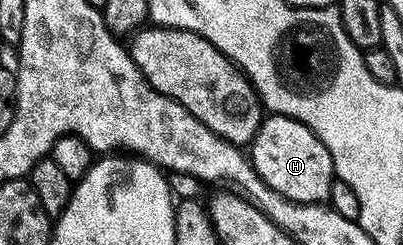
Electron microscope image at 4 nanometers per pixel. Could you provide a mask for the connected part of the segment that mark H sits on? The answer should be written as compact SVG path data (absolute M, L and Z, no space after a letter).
M269 115L250 145L250 159L256 173L271 188L299 204L328 204L332 184L338 180L330 150L302 122L285 116Z

